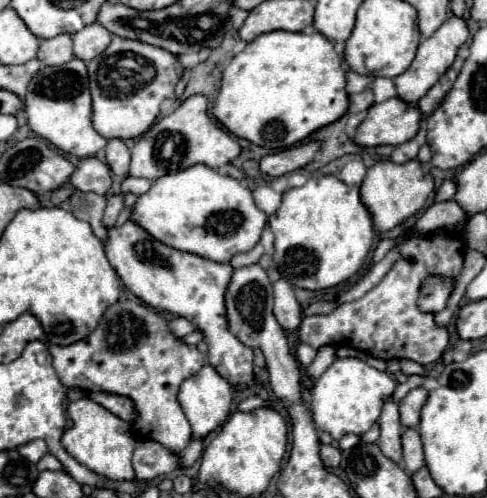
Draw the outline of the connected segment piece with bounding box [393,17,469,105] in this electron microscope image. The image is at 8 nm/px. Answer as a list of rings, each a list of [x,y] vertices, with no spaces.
[[[451,17],[451,19],[447,19],[447,23],[443,23],[443,27],[439,27],[439,31],[435,31],[435,35],[431,35],[429,39],[423,39],[417,47],[417,55],[415,55],[413,63],[409,65],[407,73],[393,79],[397,97],[409,105],[415,105],[437,83],[437,79],[451,67],[451,63],[457,55],[457,49],[465,43],[467,35],[469,35],[469,31],[467,31],[465,21],[461,17]]]

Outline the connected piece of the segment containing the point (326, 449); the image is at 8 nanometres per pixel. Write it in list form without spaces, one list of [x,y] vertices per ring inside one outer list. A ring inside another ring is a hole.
[[[321,445],[321,459],[325,467],[339,467],[341,451],[335,445]]]

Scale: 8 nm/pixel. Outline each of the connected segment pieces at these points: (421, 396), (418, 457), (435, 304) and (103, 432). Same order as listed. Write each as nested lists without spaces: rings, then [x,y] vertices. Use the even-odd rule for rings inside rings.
[[[417,387],[407,393],[407,397],[399,403],[399,417],[403,427],[417,427],[419,425],[419,413],[427,399],[427,391],[423,387]]]
[[[405,429],[401,435],[403,445],[403,469],[415,473],[423,467],[423,445],[417,429]]]
[[[429,275],[419,291],[417,307],[423,313],[439,313],[445,309],[447,299],[451,297],[455,289],[455,277],[441,277],[441,275]]]
[[[83,397],[79,401],[71,401],[67,407],[67,415],[73,421],[73,427],[63,433],[63,447],[65,451],[75,457],[79,463],[95,471],[97,475],[109,477],[109,479],[127,479],[135,481],[135,471],[131,467],[131,455],[137,445],[137,439],[133,435],[133,429],[129,423],[101,407],[99,403]]]

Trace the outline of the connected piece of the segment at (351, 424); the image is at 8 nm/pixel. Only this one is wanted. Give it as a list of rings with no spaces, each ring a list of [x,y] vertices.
[[[345,357],[335,359],[335,363],[315,381],[311,389],[311,411],[313,421],[319,431],[327,431],[335,441],[347,433],[361,435],[379,419],[383,399],[395,389],[395,381],[389,373],[377,371],[361,359]]]

